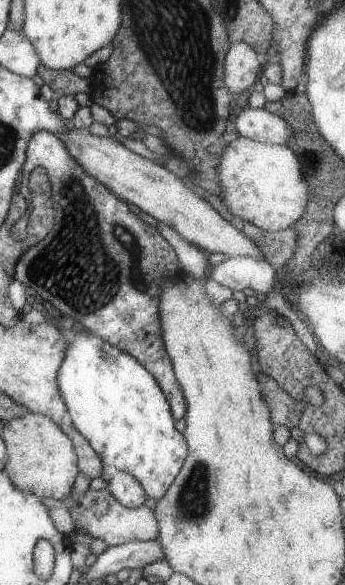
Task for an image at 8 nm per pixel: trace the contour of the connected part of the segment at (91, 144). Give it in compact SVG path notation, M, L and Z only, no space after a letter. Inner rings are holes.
M73 126L68 132L57 136L64 141L72 157L85 168L90 176L99 180L125 202L137 205L140 211L148 213L157 221L170 225L183 239L195 244L207 255L225 253L230 257L265 258L261 247L247 238L239 225L233 225L223 219L207 200L197 195L198 191L186 187L183 180L167 170L165 166L131 152L123 146L123 143L115 141L110 136L96 136Z

